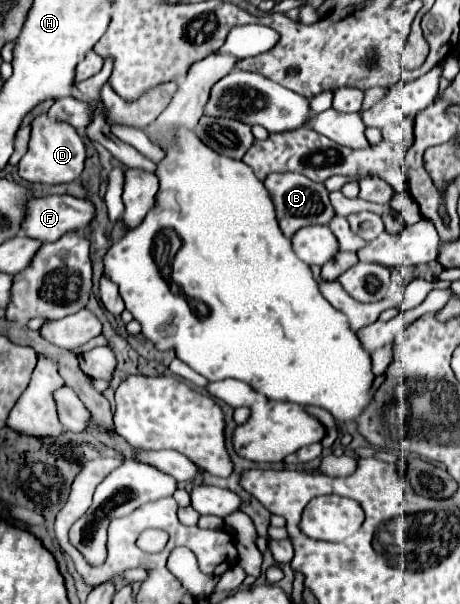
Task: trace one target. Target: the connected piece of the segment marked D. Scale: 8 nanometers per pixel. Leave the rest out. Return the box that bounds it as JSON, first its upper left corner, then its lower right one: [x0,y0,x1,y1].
[18,114,86,184]

